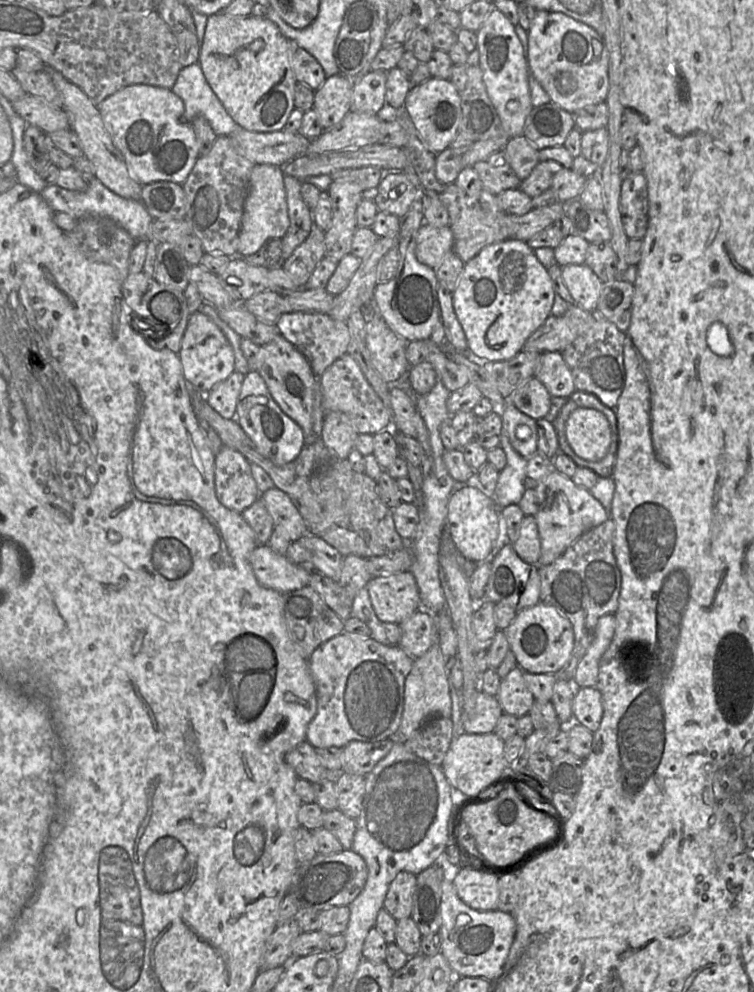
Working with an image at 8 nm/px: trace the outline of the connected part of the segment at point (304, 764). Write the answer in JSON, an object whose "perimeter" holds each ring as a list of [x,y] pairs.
{"perimeter":[[[307,741],[289,751],[285,761],[293,768],[298,778],[307,780],[311,784],[330,778],[330,773],[321,763],[315,748]]]}

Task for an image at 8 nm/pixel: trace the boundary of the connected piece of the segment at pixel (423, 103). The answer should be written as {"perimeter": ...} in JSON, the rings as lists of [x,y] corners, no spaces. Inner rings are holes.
{"perimeter":[[[431,77],[421,84],[412,85],[402,109],[410,116],[426,145],[435,154],[449,148],[459,132],[460,92],[448,79]]]}

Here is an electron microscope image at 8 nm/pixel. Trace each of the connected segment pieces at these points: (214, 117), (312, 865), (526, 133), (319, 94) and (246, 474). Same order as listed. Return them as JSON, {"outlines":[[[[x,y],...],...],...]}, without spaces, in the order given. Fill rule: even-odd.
{"outlines":[[[[198,63],[181,69],[171,91],[182,99],[185,106],[184,116],[186,121],[191,123],[195,117],[201,116],[208,121],[217,136],[230,136],[240,128],[211,89]]],[[[343,849],[335,854],[317,854],[305,863],[299,863],[288,894],[300,912],[320,912],[333,907],[349,906],[362,892],[368,869],[364,859],[354,851]]],[[[550,102],[532,107],[525,120],[522,136],[539,151],[563,146],[574,128],[573,115]]],[[[343,75],[326,78],[315,91],[313,110],[324,130],[338,124],[351,111],[353,83]]],[[[224,445],[215,455],[214,484],[220,503],[240,514],[260,498],[249,461]]]]}

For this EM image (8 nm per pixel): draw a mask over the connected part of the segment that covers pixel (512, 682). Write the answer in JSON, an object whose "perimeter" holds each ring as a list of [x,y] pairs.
{"perimeter":[[[520,667],[512,669],[501,680],[496,698],[505,714],[517,718],[527,715],[535,703],[535,698],[525,683],[523,670]]]}

